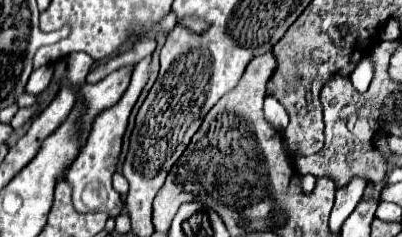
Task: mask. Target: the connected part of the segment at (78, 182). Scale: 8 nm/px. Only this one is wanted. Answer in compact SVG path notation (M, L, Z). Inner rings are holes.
M147 55L145 59L141 59L137 63L137 67L133 71L133 77L131 77L131 83L129 83L127 91L123 93L123 97L113 107L107 107L105 111L101 111L101 115L97 115L97 119L93 121L93 127L91 127L91 133L89 133L89 143L85 143L79 157L71 163L71 167L65 175L67 181L73 187L73 205L81 213L105 211L111 217L117 217L123 209L121 195L111 187L111 177L117 171L117 163L119 163L119 155L121 155L121 145L123 145L123 135L125 135L125 129L127 129L129 113L131 113L139 93L143 91L147 79L149 79L149 65L151 65L151 55Z

